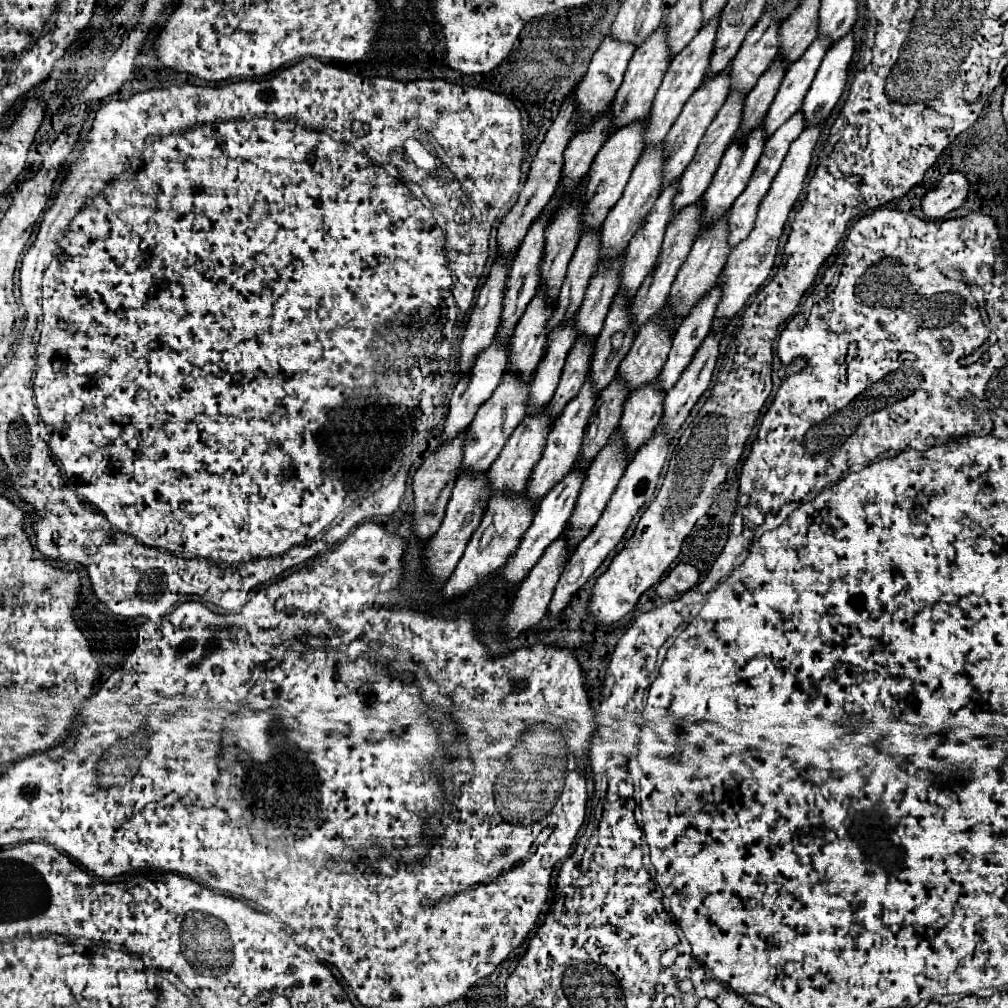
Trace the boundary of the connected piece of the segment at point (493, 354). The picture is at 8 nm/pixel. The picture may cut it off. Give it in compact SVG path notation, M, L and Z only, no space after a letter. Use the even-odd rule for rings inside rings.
M495 344L491 348L487 348L487 352L483 352L483 356L479 356L479 360L475 362L475 368L471 372L471 376L463 376L463 380L457 382L455 386L455 392L451 396L451 402L449 402L449 414L445 418L445 424L443 424L443 436L441 436L441 444L445 444L447 440L453 440L457 438L457 434L461 434L463 430L469 428L475 412L479 410L481 404L485 404L489 398L491 398L491 392L499 386L499 380L503 376L503 368L507 364L507 348L495 348Z

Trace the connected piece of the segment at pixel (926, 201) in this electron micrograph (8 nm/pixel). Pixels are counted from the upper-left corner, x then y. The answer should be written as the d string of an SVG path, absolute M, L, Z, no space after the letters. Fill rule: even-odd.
M949 172L943 180L929 190L921 200L921 210L927 220L941 220L951 210L959 208L969 192L969 182L961 172Z

